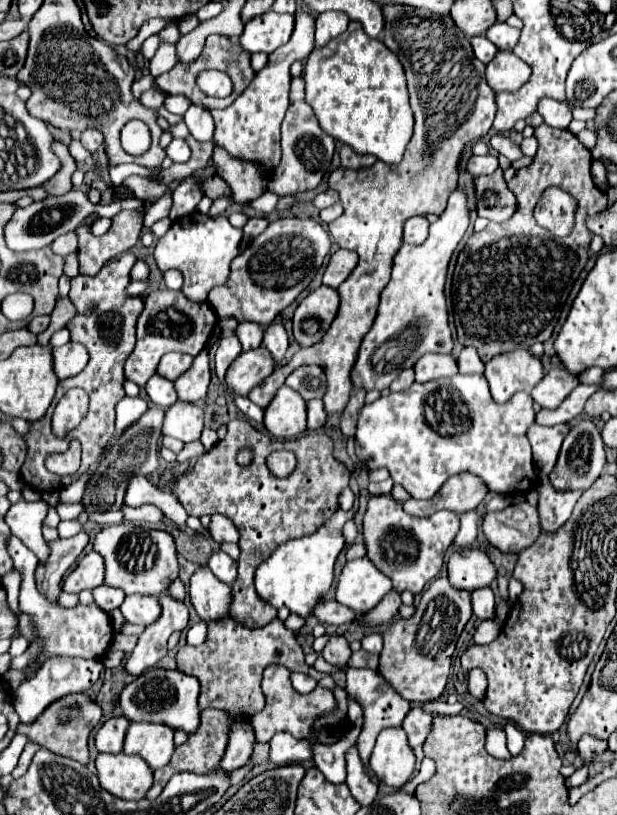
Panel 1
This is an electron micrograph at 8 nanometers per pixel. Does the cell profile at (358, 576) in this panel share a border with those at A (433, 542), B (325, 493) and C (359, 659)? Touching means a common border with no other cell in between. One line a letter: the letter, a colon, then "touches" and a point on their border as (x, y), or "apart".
A: touches (380, 570)
B: apart
C: apart

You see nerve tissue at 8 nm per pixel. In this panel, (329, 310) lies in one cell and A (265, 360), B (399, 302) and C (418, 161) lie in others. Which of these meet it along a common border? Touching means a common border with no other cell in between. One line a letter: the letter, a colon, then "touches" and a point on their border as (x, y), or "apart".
A: apart
B: apart
C: touches (329, 326)

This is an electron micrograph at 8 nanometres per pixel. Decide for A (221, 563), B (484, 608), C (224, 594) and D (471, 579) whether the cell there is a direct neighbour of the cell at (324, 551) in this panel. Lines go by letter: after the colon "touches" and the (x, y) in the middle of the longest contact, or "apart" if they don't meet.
A: apart
B: apart
C: apart
D: apart

